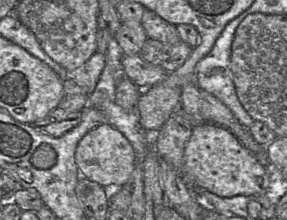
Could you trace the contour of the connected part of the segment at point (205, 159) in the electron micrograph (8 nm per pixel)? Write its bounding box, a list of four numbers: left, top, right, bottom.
[184,122,271,198]

